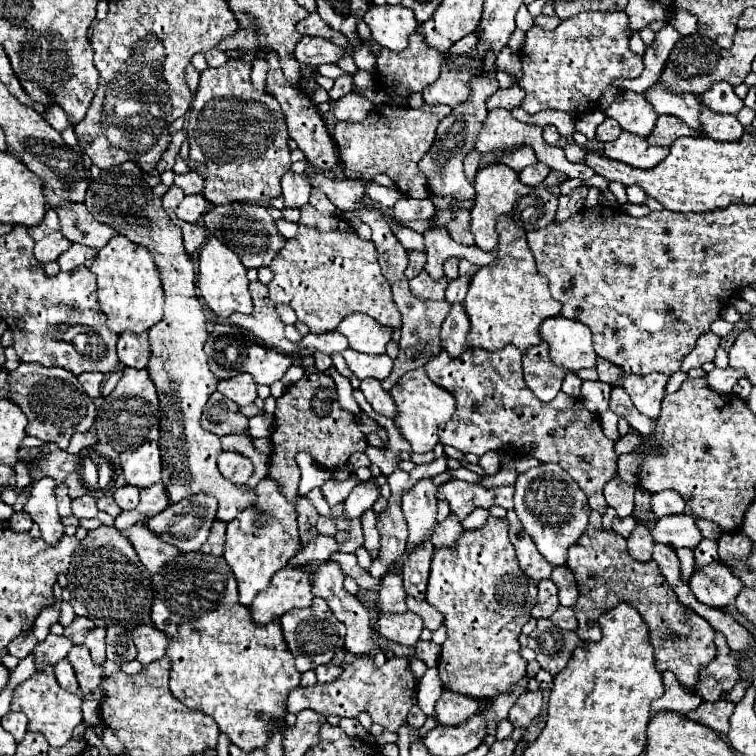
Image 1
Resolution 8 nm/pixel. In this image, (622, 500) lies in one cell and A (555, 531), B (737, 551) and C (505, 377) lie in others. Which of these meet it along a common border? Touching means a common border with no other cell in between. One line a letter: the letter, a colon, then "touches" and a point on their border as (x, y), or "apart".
A: apart
B: apart
C: touches (603, 490)

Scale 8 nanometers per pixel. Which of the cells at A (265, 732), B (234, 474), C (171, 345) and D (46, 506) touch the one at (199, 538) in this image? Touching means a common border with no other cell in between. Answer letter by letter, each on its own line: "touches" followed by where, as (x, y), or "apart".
A: touches (190, 551)
B: apart
C: touches (196, 495)
D: apart

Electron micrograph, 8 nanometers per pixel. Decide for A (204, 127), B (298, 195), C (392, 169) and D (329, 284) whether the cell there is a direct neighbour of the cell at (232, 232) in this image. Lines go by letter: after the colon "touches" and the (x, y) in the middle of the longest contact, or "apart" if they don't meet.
A: touches (239, 201)
B: apart
C: apart
D: touches (277, 252)

